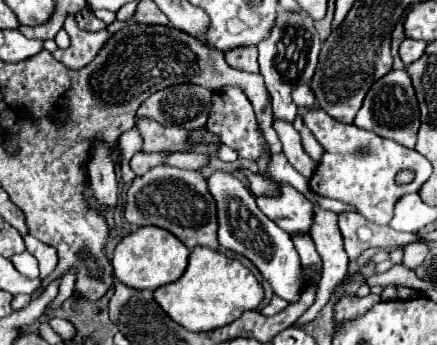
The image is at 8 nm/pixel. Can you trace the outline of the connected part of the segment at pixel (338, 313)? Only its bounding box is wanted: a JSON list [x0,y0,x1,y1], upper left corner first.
[335,294,381,322]

